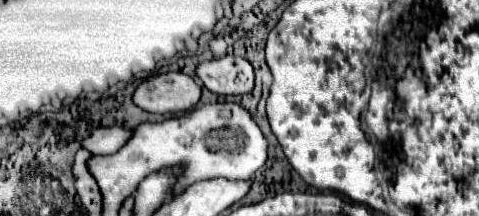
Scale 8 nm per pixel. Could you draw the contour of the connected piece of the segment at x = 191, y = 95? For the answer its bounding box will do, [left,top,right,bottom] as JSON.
[133,72,201,114]

